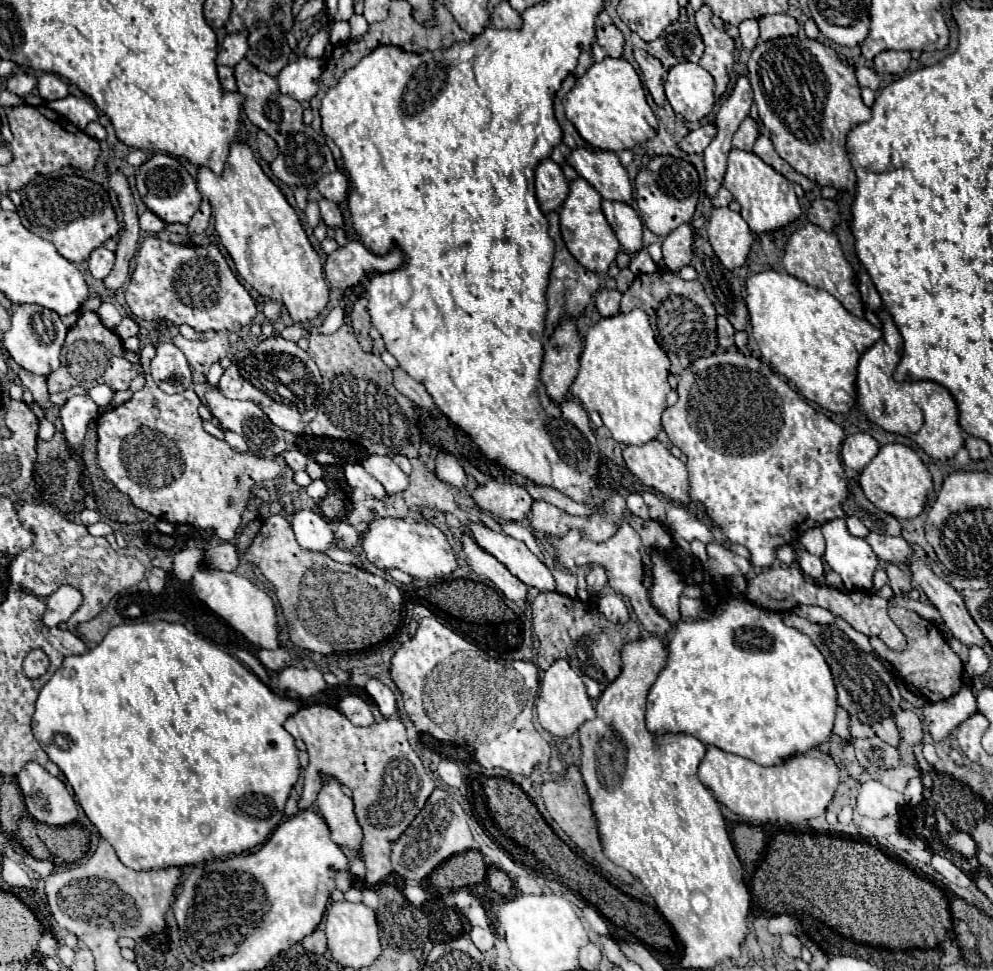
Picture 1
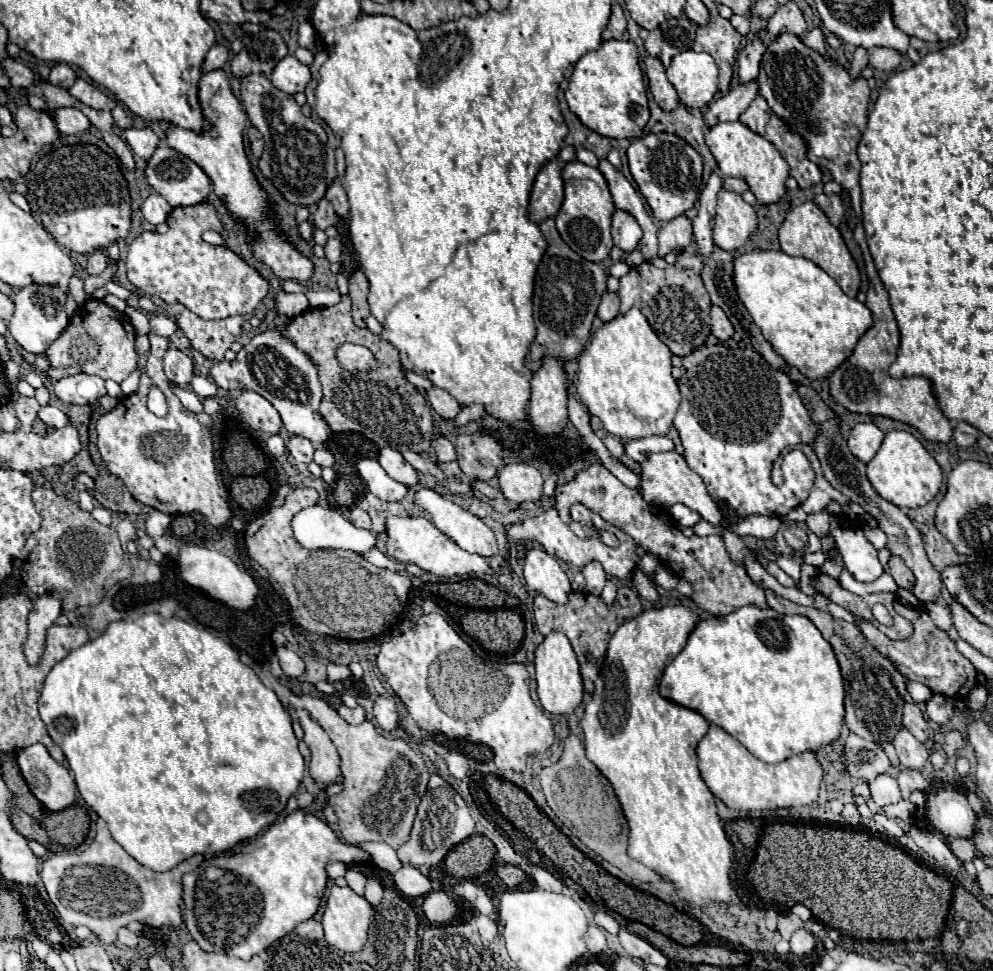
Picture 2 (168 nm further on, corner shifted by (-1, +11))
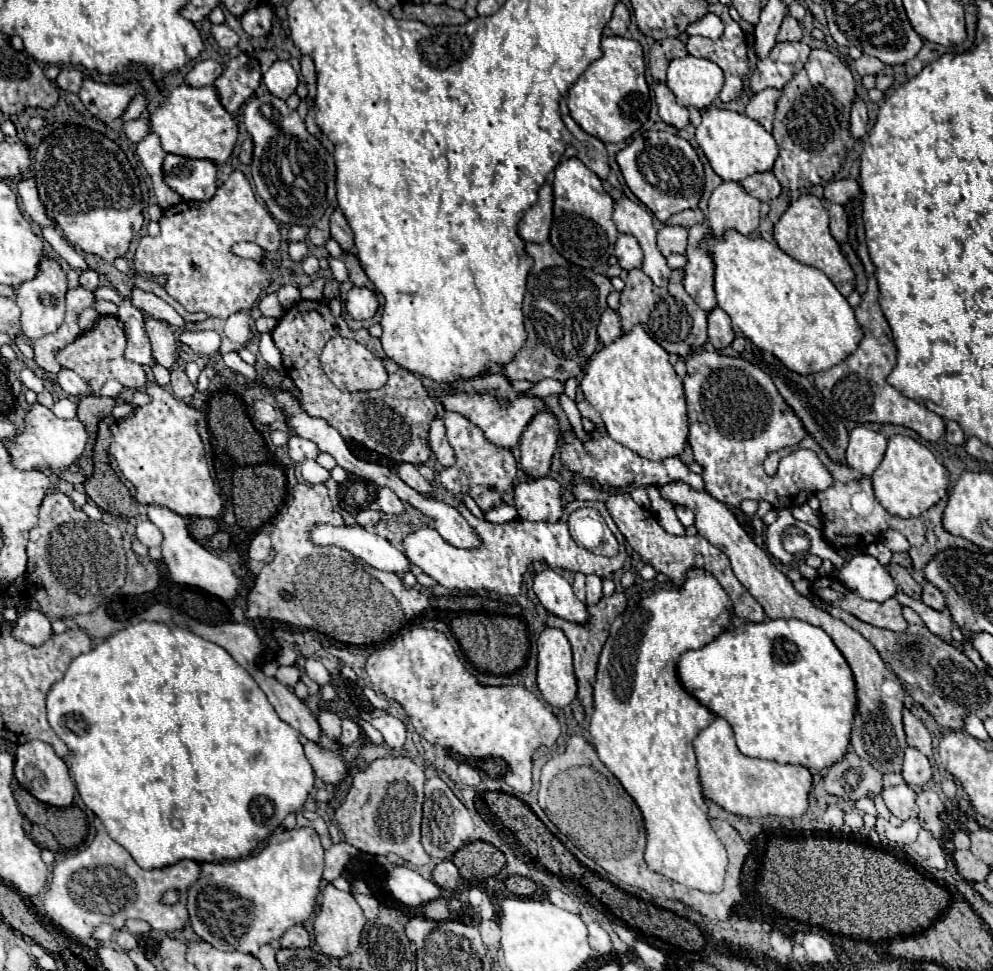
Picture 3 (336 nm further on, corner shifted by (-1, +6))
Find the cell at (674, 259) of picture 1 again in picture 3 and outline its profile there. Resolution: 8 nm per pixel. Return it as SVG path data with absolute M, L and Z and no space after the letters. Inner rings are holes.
M664 226L658 232L658 250L664 258L670 254L686 254L688 246L688 230L682 226Z

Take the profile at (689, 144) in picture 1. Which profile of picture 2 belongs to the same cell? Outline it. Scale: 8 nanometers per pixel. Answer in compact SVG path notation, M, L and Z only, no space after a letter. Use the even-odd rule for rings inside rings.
M752 79L748 83L740 83L728 91L728 95L716 99L710 103L710 109L706 111L706 125L712 127L720 121L736 121L740 113L750 105L750 101L758 95L758 79Z

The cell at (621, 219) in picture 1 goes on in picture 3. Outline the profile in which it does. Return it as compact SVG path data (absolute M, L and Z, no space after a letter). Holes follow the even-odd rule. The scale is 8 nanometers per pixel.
M620 234L618 236L614 254L618 258L618 264L624 270L632 270L632 268L642 266L642 250L640 250L640 244L636 242L636 238L632 238L632 234Z

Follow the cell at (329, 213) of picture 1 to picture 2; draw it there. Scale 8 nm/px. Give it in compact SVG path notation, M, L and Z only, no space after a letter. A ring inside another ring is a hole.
M322 199L316 207L316 213L314 213L314 225L324 231L324 229L336 225L336 221L338 221L338 215L334 213L334 207L330 205L328 199Z

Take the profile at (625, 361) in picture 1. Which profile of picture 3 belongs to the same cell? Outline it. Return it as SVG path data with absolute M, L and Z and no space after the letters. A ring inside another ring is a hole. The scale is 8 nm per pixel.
M634 326L628 334L592 354L580 388L592 408L600 412L610 438L618 444L650 460L678 456L684 450L688 420L682 380L668 362L668 352L642 326Z

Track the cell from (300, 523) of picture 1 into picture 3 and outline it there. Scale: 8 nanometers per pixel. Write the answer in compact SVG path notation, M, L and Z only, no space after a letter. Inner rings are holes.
M320 522L312 526L310 542L314 546L338 546L378 570L396 574L412 570L408 558L400 550L390 546L386 538L360 526L328 526Z

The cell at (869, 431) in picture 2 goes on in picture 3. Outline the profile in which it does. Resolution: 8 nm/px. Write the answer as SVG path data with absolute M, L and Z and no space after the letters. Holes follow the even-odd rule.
M858 426L850 432L850 442L846 450L848 464L860 474L870 476L882 462L886 452L886 438L880 432Z

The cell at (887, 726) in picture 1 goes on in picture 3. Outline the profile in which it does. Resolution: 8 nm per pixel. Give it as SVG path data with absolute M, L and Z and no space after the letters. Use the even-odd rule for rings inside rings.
M908 746L904 750L904 764L902 764L902 776L906 780L906 784L910 786L922 786L932 778L932 768L930 768L930 760L920 754L916 748Z

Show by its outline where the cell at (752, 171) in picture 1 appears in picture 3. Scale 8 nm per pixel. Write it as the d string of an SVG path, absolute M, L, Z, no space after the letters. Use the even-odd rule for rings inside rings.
M714 106L702 114L702 124L696 128L696 142L722 180L744 180L748 174L768 172L778 158L776 140L758 122L744 114L718 110Z

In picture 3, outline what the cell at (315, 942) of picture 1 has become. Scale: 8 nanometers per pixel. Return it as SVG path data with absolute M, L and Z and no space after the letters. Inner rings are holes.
M292 926L282 938L280 938L282 948L308 948L310 946L310 934L304 926Z

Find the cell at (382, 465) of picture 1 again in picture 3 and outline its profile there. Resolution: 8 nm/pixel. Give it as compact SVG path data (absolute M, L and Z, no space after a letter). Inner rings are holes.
M402 462L402 464L398 464L396 466L396 476L402 480L402 482L406 482L410 488L414 488L414 490L418 490L420 494L428 494L428 490L430 490L430 482L428 480L424 480L422 476L420 476L420 472L416 470L416 466L414 464L408 464L408 462Z

